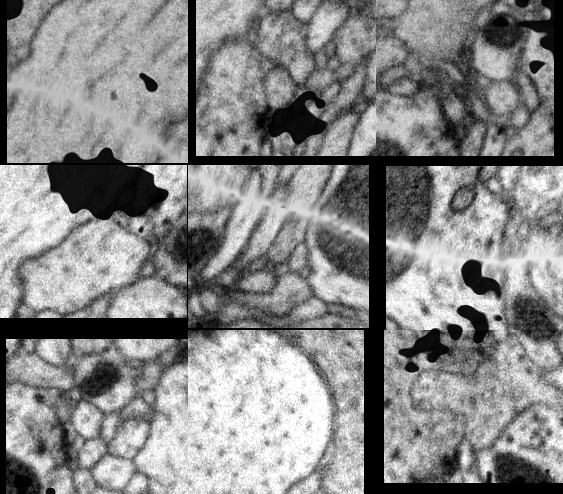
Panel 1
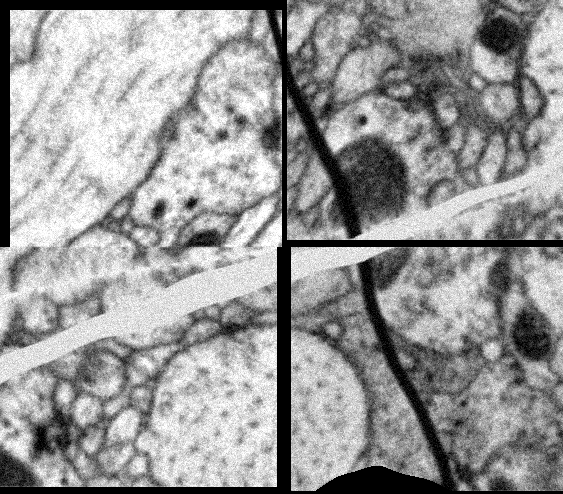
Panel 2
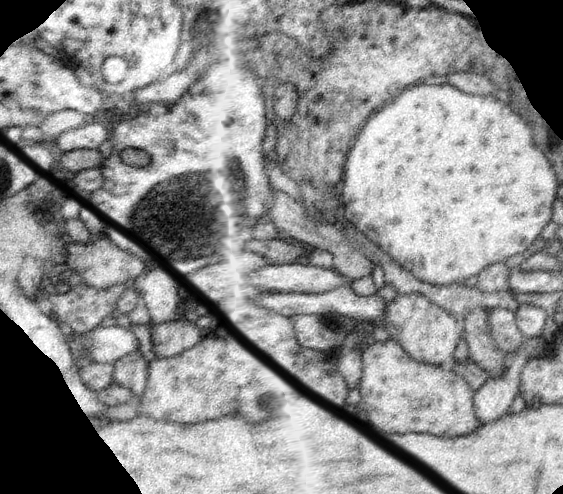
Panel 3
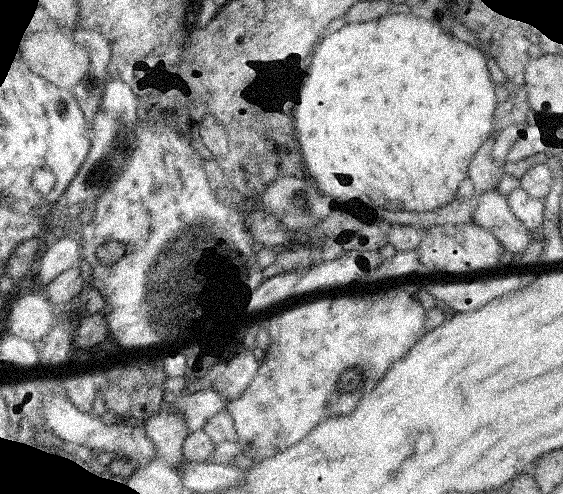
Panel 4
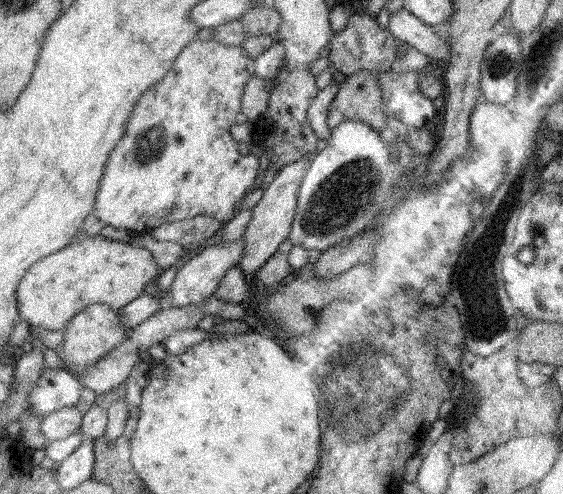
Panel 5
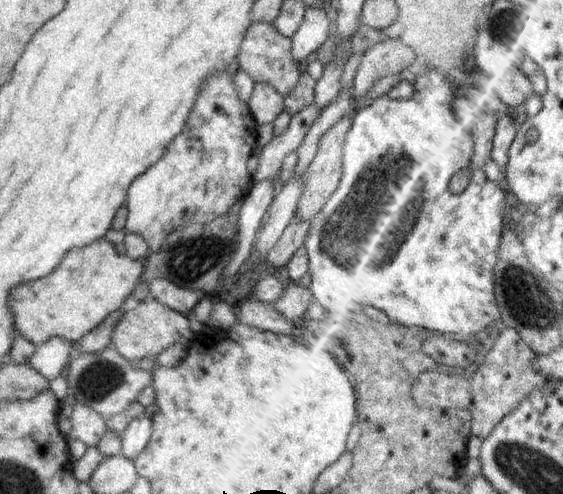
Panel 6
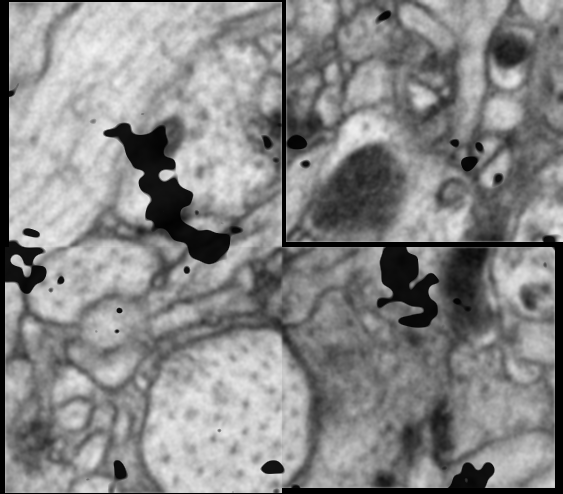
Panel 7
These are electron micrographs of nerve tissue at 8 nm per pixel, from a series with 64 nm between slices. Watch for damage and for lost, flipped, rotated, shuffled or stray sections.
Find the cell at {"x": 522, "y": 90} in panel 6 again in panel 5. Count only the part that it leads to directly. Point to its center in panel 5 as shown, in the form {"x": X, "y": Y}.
{"x": 490, "y": 125}

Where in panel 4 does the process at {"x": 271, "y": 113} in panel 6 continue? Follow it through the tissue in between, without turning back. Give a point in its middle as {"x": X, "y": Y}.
{"x": 229, "y": 378}

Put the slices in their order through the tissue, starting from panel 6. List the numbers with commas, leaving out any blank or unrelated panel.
6, 1, 2, 3, 4, 7, 5

